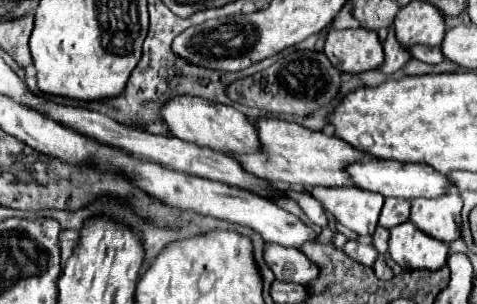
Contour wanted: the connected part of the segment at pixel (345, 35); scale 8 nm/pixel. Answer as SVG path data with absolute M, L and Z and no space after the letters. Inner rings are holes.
M357 28L357 30L329 30L325 46L325 56L339 72L361 74L375 70L383 64L383 46L377 32Z

